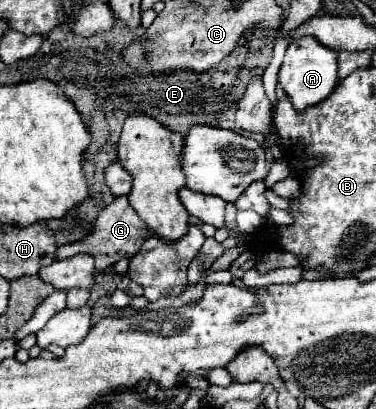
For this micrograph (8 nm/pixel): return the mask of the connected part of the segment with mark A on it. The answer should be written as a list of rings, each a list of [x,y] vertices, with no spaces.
[[[300,37],[288,45],[284,63],[280,67],[278,79],[288,99],[292,101],[296,111],[304,111],[306,107],[318,105],[336,89],[336,51],[320,45],[314,37]]]

